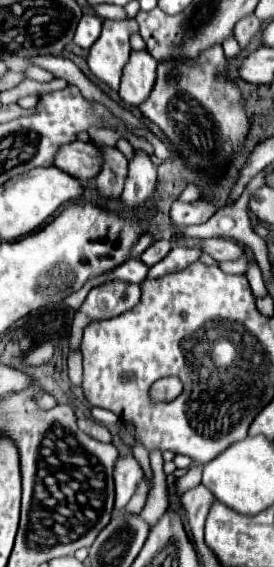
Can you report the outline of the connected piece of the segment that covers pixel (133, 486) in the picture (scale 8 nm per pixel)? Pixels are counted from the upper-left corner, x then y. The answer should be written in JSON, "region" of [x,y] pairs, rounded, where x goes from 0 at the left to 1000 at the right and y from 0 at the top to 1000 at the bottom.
{"region":[[[434,804],[427,818],[420,818],[420,864],[427,864],[420,896],[434,903],[442,903],[442,896],[464,892],[478,875],[500,868],[522,843],[529,843],[529,836],[485,804],[464,804],[464,808]]]}

